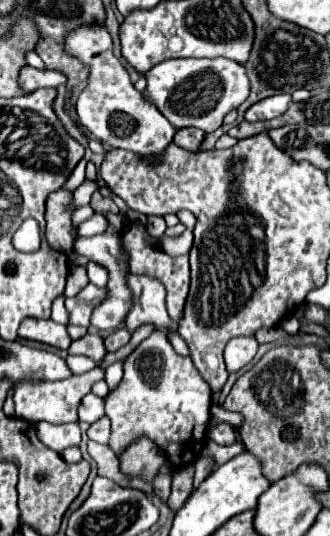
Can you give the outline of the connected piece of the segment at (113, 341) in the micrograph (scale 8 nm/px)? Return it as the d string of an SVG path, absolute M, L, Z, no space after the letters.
M118 327L118 329L112 331L110 335L106 335L104 345L106 345L106 351L112 353L112 351L118 351L120 347L124 347L128 341L130 341L130 333L128 333L124 327Z

